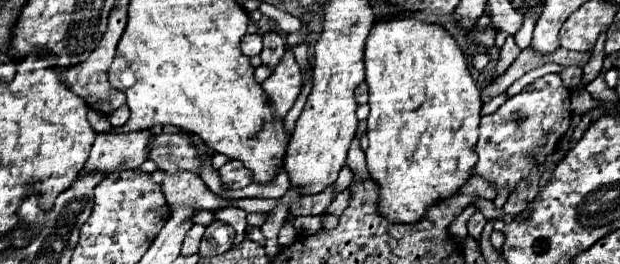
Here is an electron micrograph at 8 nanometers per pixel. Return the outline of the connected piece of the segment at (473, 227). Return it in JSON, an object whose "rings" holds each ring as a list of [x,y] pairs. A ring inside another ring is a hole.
{"rings":[[[477,211],[467,223],[468,235],[472,236],[479,242],[480,235],[486,223],[487,219],[484,215],[480,211]]]}

